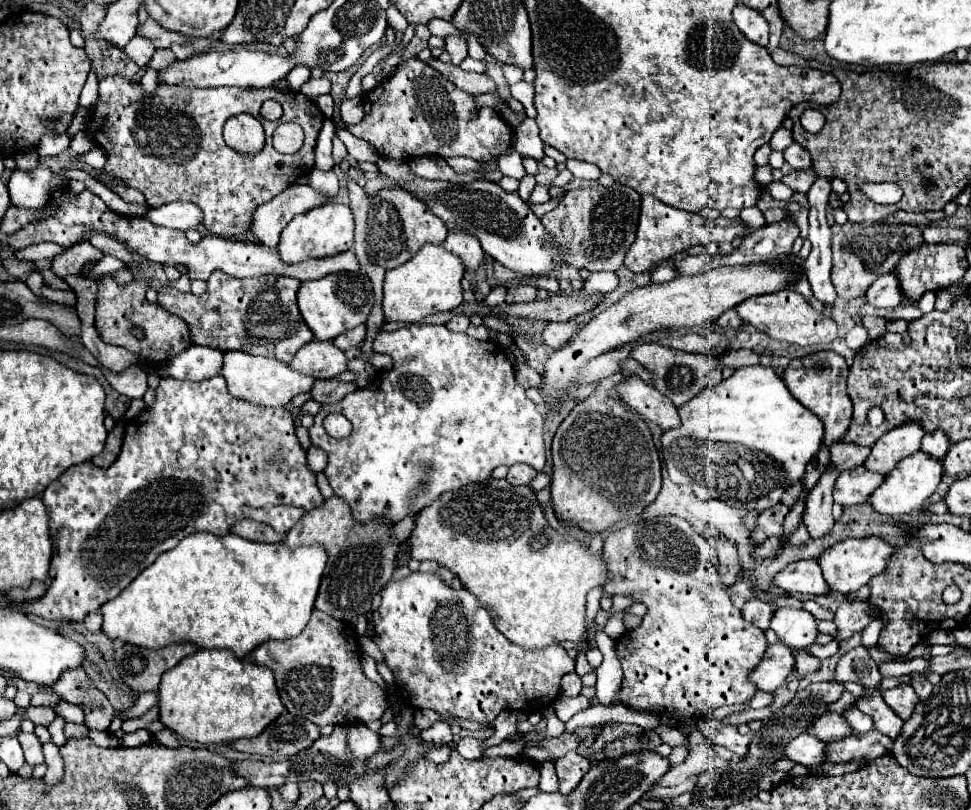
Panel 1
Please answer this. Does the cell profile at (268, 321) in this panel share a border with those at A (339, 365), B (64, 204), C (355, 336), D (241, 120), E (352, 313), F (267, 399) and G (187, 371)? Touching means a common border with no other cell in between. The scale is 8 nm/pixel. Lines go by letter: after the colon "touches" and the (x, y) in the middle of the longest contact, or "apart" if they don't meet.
A: touches (300, 348)
B: touches (252, 276)
C: apart
D: apart
E: touches (301, 313)
F: touches (257, 355)
G: touches (209, 346)

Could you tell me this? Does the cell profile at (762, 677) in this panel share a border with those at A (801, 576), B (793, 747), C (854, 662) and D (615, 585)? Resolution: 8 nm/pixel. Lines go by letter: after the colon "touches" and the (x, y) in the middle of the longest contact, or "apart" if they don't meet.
A: apart
B: apart
C: apart
D: touches (756, 668)

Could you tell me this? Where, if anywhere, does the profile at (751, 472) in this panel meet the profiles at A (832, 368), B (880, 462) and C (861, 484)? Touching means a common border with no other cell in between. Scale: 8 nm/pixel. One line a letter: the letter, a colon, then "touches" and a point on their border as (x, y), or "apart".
A: touches (805, 408)
B: apart
C: apart

